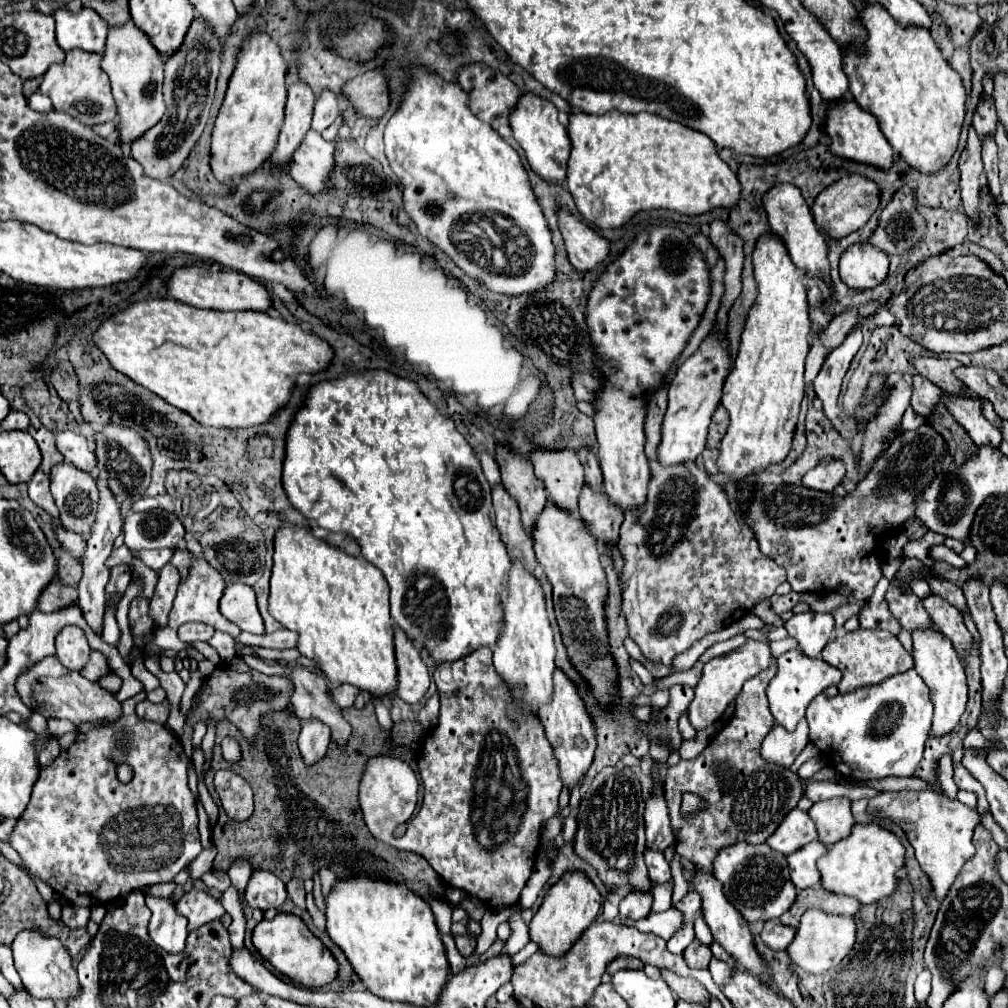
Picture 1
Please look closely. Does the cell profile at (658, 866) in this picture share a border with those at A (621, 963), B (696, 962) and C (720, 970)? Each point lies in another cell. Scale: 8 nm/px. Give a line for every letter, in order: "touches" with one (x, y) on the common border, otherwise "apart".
A: apart
B: apart
C: apart

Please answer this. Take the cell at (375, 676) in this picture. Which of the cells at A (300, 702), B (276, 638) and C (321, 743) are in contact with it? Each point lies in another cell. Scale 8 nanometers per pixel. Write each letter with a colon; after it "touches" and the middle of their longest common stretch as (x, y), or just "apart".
A: touches (324, 677)
B: touches (293, 631)
C: apart

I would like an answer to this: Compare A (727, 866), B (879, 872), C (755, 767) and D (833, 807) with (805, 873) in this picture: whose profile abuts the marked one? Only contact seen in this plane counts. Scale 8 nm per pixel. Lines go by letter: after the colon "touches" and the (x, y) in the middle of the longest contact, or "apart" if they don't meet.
A: touches (789, 874)
B: touches (817, 862)
C: apart
D: touches (821, 842)

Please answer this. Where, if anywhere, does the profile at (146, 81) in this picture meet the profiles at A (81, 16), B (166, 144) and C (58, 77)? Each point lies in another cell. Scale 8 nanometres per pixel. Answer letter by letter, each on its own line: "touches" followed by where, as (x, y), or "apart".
A: touches (106, 41)
B: touches (164, 107)
C: touches (110, 87)

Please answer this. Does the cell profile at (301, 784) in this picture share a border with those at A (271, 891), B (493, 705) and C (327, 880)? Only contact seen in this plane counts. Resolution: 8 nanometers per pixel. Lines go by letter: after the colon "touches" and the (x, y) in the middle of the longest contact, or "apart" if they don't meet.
A: touches (271, 873)
B: touches (420, 856)
C: touches (328, 869)

